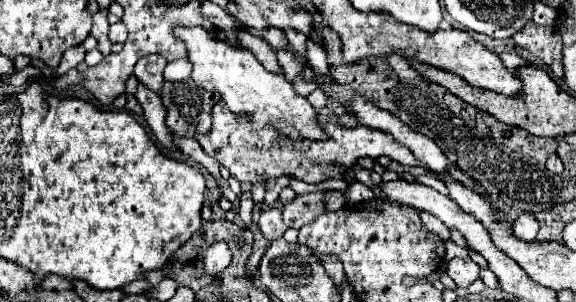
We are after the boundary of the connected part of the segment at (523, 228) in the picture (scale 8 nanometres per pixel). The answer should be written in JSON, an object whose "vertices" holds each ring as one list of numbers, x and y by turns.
{"vertices":[[520,213,518,219,512,223,512,231,520,241,534,241,538,233,538,221,532,213]]}

